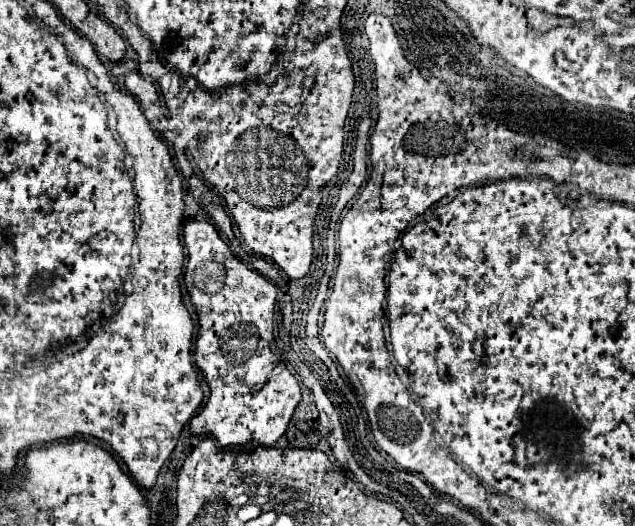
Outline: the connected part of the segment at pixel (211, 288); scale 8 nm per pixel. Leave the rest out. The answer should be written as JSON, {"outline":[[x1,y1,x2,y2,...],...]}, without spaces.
{"outline":[[206,221,188,223,184,227,184,241,188,247,184,285,190,293,200,323,194,359,210,387,208,403,204,405,204,411,200,411,200,415,190,421,190,431,194,435,210,431,222,447,246,445,248,441,258,441,260,445,270,447,284,435,288,421,300,401,300,385,280,361,280,351,274,341,274,303,278,287,258,271,242,265,220,239,216,227]]}

